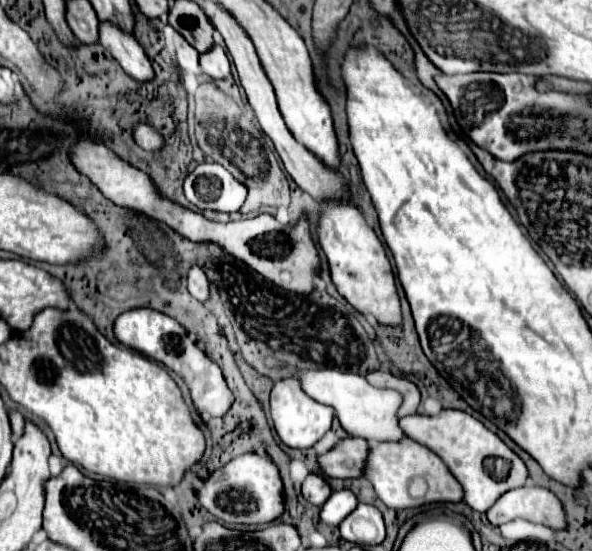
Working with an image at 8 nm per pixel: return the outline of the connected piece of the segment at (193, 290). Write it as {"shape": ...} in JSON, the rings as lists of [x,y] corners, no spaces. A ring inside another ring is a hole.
{"shape":[[[191,267],[191,269],[189,269],[187,287],[189,287],[189,293],[191,293],[197,301],[203,303],[203,301],[209,299],[209,279],[207,279],[207,275],[205,275],[199,267]]]}

